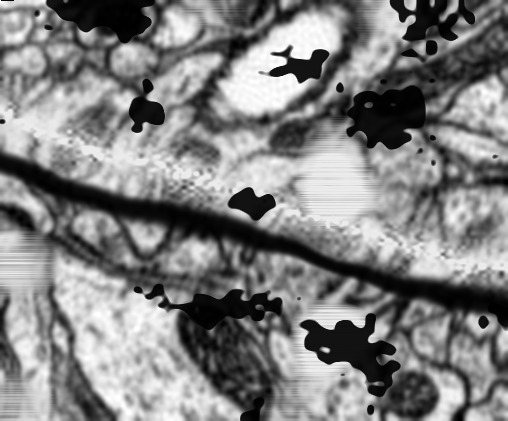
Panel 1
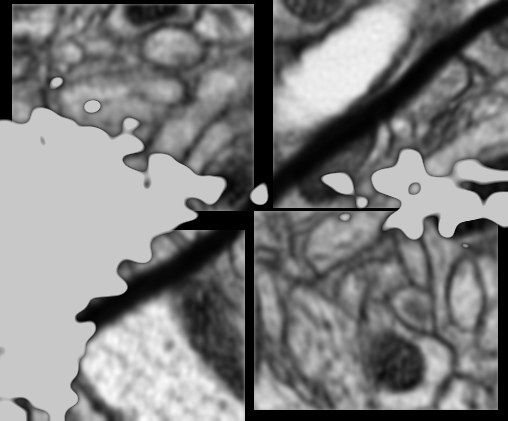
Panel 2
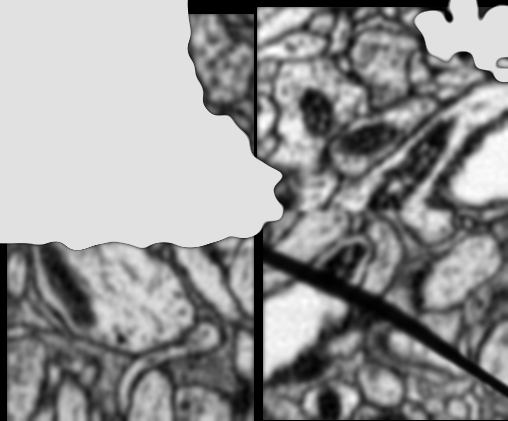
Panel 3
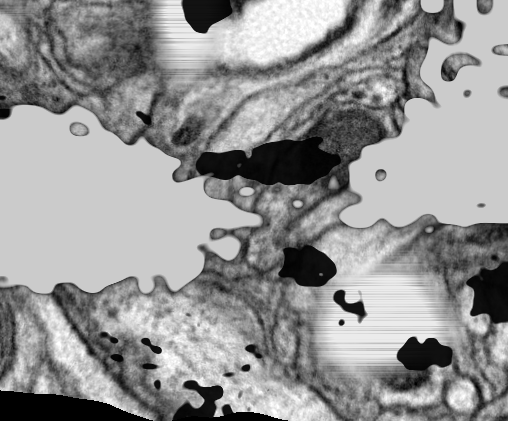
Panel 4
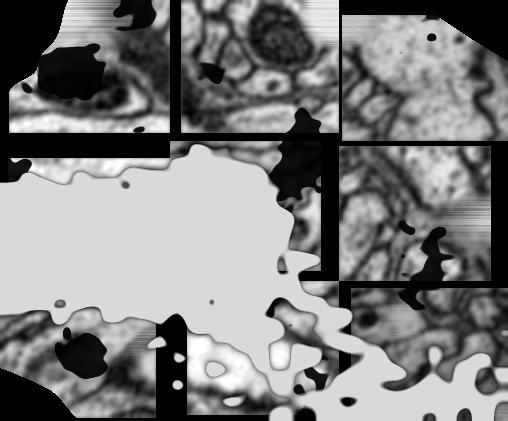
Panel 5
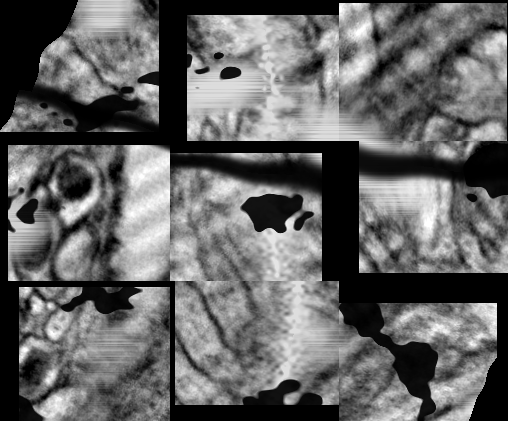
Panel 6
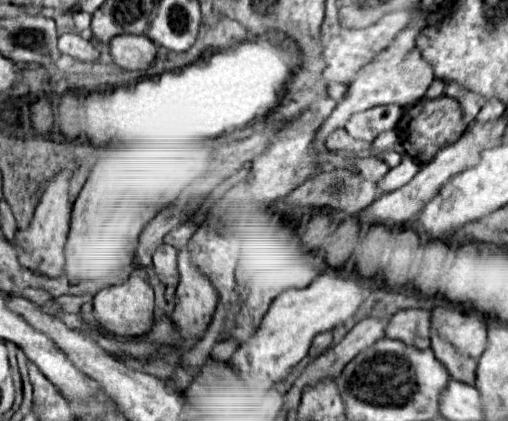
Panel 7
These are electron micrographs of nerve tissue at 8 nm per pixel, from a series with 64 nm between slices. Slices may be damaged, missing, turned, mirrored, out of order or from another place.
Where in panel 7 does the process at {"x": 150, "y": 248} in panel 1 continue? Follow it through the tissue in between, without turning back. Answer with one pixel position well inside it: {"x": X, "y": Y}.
{"x": 125, "y": 308}

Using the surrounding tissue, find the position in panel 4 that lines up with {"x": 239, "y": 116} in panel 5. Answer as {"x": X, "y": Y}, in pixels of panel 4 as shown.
{"x": 384, "y": 249}

